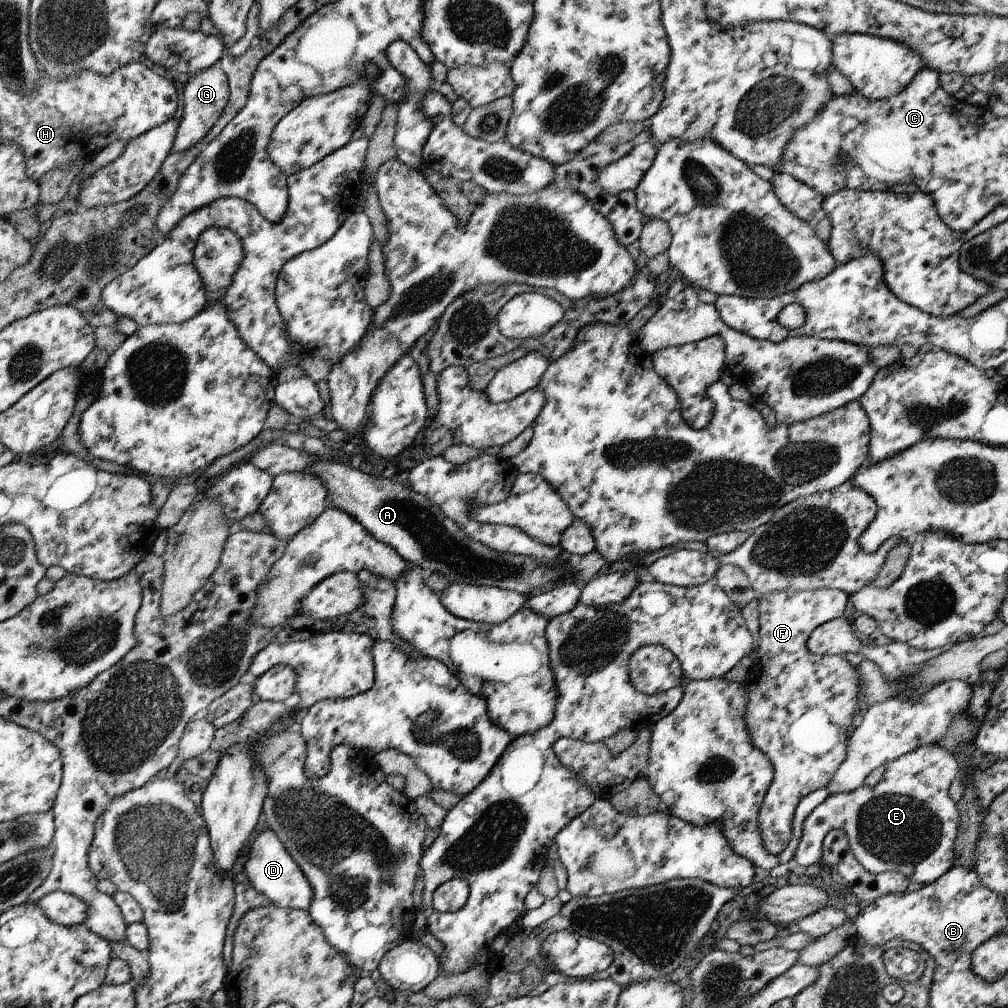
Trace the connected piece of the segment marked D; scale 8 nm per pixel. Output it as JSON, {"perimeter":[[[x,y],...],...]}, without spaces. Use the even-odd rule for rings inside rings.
{"perimeter":[[[263,827],[256,840],[250,844],[250,854],[243,864],[243,870],[248,880],[252,882],[252,887],[262,896],[266,896],[272,905],[309,911],[315,890],[312,889],[311,882],[307,880],[298,862],[291,857],[279,836],[270,828]]]}

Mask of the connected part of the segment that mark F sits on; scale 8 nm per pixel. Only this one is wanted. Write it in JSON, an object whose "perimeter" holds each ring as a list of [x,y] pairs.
{"perimeter":[[[824,588],[759,595],[759,647],[750,677],[744,682],[749,698],[745,720],[752,746],[769,756],[775,770],[759,814],[764,846],[775,855],[782,852],[791,839],[791,824],[798,803],[807,794],[826,787],[846,758],[848,728],[856,716],[859,686],[862,688],[858,669],[842,655],[812,654],[807,640],[816,627],[843,616],[849,597],[844,591]]]}

